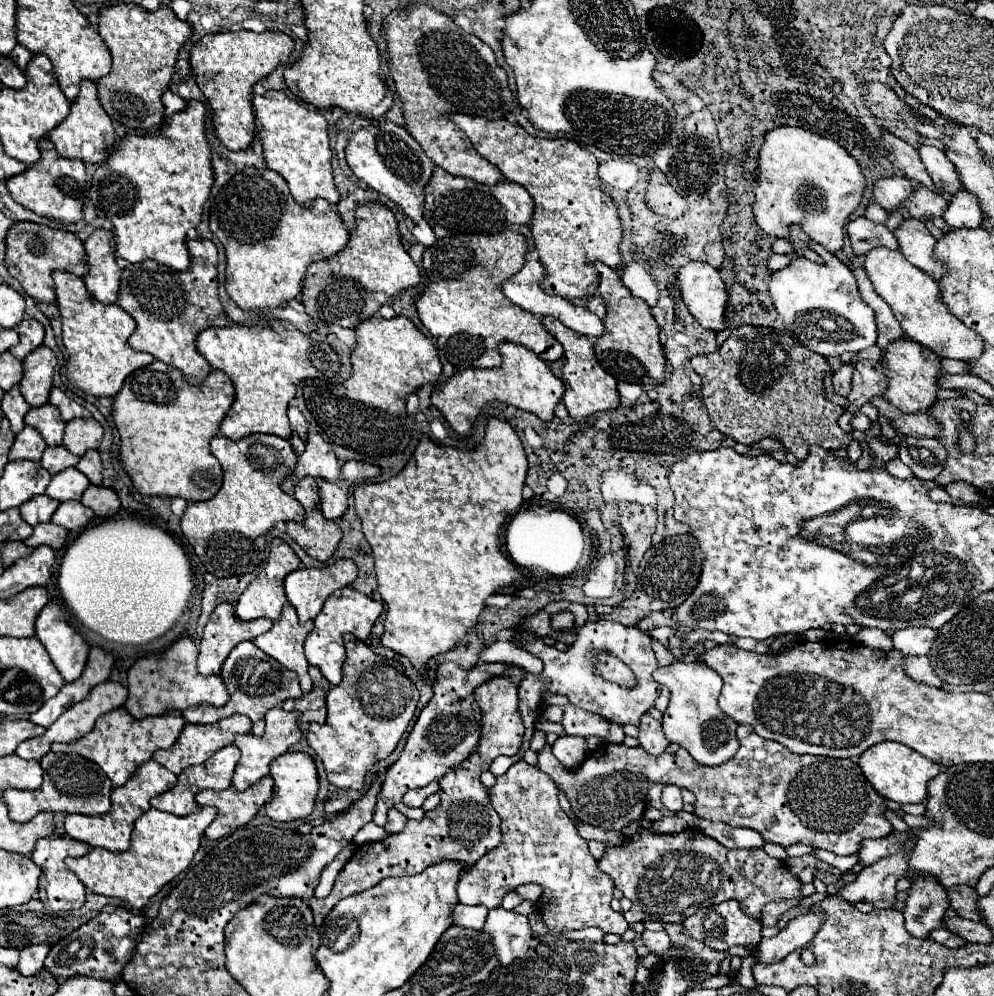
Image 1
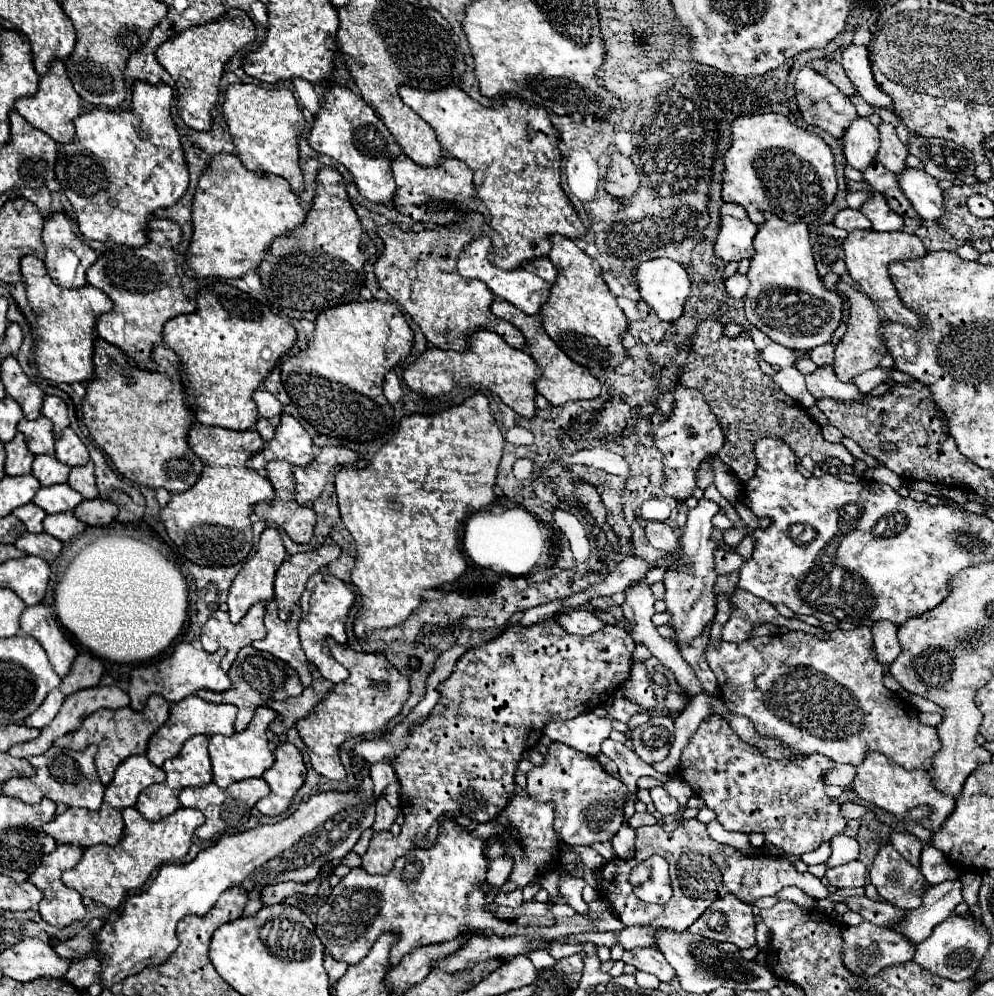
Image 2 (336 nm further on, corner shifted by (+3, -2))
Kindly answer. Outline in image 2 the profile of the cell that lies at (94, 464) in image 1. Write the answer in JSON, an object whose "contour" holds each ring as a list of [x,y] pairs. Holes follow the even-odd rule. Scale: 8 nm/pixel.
{"contour":[[[88,461],[82,467],[74,467],[68,475],[68,485],[72,489],[76,489],[78,493],[82,493],[84,499],[96,499],[98,489],[96,489],[96,481],[94,481],[94,463]]]}

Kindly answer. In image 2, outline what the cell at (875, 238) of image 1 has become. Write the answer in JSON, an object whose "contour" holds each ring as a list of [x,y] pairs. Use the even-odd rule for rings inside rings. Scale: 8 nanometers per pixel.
{"contour":[[[850,207],[838,211],[832,223],[834,223],[836,227],[840,227],[840,229],[846,229],[846,231],[852,231],[852,229],[872,229],[870,221],[868,221],[860,211],[850,209]]]}

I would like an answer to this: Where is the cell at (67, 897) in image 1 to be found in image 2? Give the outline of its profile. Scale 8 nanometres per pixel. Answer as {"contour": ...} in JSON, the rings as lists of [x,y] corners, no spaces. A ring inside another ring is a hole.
{"contour":[[[58,845],[50,855],[46,855],[46,857],[42,859],[42,865],[30,875],[30,881],[44,893],[44,899],[40,901],[40,915],[42,915],[42,919],[44,919],[46,923],[58,927],[58,929],[64,929],[64,927],[72,925],[74,921],[84,919],[84,915],[86,915],[86,909],[84,909],[84,905],[82,905],[80,893],[74,891],[74,889],[68,889],[68,887],[62,883],[62,879],[60,879],[66,869],[72,869],[72,867],[80,861],[82,853],[84,853],[84,851],[82,851],[82,847],[78,847],[78,845]]]}

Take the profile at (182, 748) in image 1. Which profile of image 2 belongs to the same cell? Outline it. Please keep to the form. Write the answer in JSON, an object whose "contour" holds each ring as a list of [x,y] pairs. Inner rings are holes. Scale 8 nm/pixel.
{"contour":[[[190,695],[186,699],[182,699],[180,703],[172,703],[170,705],[170,719],[166,725],[162,725],[148,741],[148,751],[146,751],[146,757],[156,765],[156,767],[162,767],[164,761],[168,761],[170,757],[176,757],[176,753],[182,749],[184,741],[192,735],[230,735],[234,733],[234,717],[236,717],[236,709],[234,705],[226,705],[226,703],[220,703],[220,705],[214,705],[214,703],[208,703],[208,701],[202,701],[198,695]]]}

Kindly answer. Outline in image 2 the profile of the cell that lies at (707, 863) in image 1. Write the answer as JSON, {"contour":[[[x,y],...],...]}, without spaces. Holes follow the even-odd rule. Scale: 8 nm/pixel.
{"contour":[[[686,819],[674,831],[664,831],[664,827],[658,823],[636,829],[636,857],[632,861],[622,861],[618,857],[608,861],[602,867],[602,881],[598,885],[598,893],[612,903],[620,921],[628,927],[648,925],[648,927],[658,927],[658,929],[686,931],[718,897],[732,893],[744,903],[752,905],[756,899],[766,897],[766,895],[776,895],[780,889],[788,885],[802,889],[808,897],[816,901],[828,897],[828,889],[822,885],[820,879],[816,879],[808,871],[798,873],[786,857],[776,857],[776,855],[746,857],[738,849],[710,839],[706,825],[700,823],[698,819]],[[652,855],[664,857],[670,865],[674,897],[666,905],[648,905],[644,901],[638,901],[628,881],[630,871],[640,861],[650,859]]]}

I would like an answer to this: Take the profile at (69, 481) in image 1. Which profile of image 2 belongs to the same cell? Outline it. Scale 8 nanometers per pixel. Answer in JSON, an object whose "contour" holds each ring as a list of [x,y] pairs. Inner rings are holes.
{"contour":[[[54,485],[54,487],[40,487],[40,491],[34,495],[34,503],[44,509],[48,515],[52,513],[66,513],[72,511],[76,505],[80,505],[84,497],[70,489],[70,485]]]}

